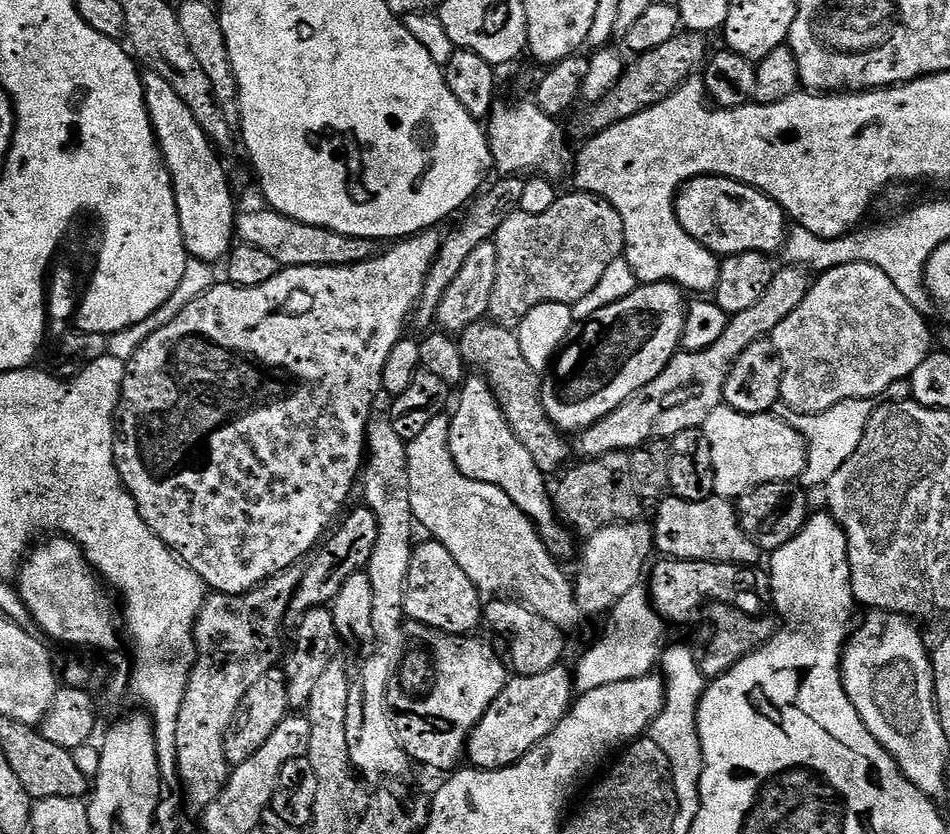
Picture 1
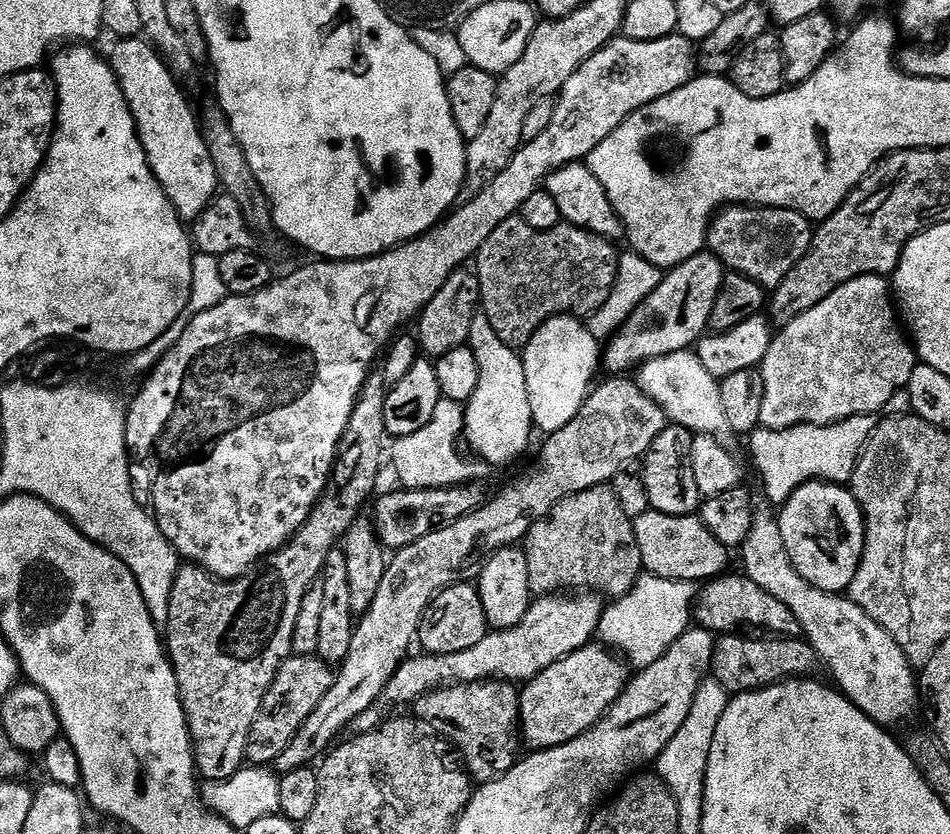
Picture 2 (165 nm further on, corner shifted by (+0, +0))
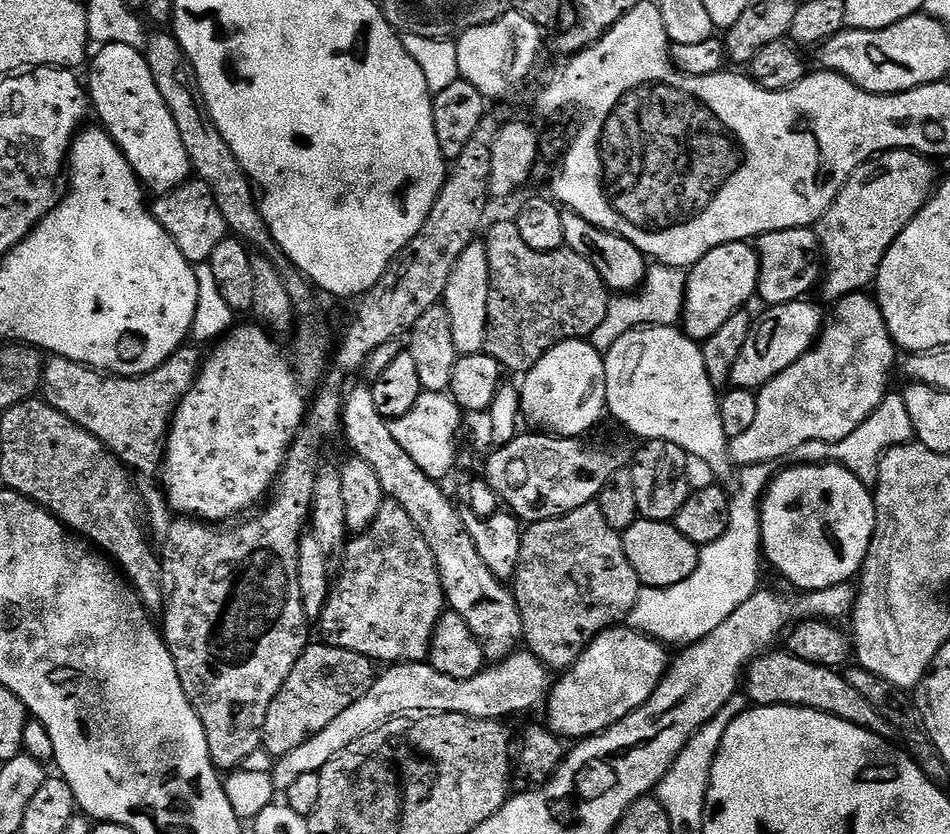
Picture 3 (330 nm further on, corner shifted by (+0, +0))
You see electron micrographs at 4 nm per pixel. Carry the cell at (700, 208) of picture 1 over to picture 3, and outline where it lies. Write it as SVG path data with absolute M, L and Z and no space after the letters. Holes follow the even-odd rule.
M791 228L790 230L774 230L756 237L754 247L760 263L760 274L756 296L765 300L765 305L785 304L795 300L803 300L808 292L822 278L820 263L821 247L819 235L812 228Z

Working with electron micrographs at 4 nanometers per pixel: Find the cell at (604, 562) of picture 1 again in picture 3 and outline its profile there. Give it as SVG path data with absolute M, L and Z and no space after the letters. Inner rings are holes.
M517 650L504 660L485 667L474 678L459 680L446 678L446 674L438 674L431 664L421 662L409 664L401 662L385 667L377 675L374 686L354 706L342 710L326 730L318 730L314 738L302 742L298 750L290 750L290 754L279 757L271 771L273 786L280 794L287 793L288 787L307 772L321 772L346 746L358 742L366 734L378 730L384 724L405 714L435 714L449 712L473 716L483 720L504 720L508 716L516 716L519 712L528 712L545 703L550 691L549 669L533 652Z

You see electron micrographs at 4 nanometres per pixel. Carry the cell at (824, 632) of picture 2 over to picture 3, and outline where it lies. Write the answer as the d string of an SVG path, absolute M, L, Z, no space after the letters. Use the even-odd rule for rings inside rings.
M702 347L697 352L608 352L604 356L604 365L606 366L606 402L608 403L607 411L620 424L625 424L630 431L636 436L641 436L641 441L665 440L674 442L682 446L689 456L697 456L705 460L706 464L713 470L715 479L731 481L734 476L734 465L732 463L732 453L730 451L730 441L726 430L722 430L722 418L720 417L720 402L718 399L718 389L710 382L706 374L706 362L702 362Z

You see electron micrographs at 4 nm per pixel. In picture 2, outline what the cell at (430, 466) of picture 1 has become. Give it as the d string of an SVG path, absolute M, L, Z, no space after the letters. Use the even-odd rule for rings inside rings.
M442 398L434 409L434 418L430 418L430 422L422 426L422 430L414 430L414 434L401 436L393 443L396 445L390 448L390 460L392 456L396 476L403 487L449 488L455 484L479 481L484 478L480 476L490 472L489 465L475 459L467 460L456 445L461 443L464 435L464 410L465 405Z

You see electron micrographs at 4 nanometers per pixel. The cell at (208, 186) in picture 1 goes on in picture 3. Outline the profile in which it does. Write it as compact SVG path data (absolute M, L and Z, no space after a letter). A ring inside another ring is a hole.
M106 44L97 52L100 53L97 56L95 53L87 65L88 80L86 76L86 91L94 109L94 116L96 112L97 118L101 120L97 121L120 147L145 189L153 188L154 191L160 192L159 194L175 192L183 184L189 183L193 175L190 154L186 154L186 145L182 142L182 134L178 134L178 122L174 122L174 114L170 114L162 94L158 94L158 85L154 83L154 74L150 74L150 66L143 51L134 46Z

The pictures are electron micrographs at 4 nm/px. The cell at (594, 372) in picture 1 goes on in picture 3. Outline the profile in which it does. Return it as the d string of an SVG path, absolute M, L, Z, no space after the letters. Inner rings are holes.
M742 240L726 242L707 252L688 272L682 331L697 342L711 338L724 325L726 318L754 300L759 274L758 254L751 243Z

